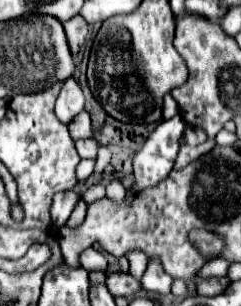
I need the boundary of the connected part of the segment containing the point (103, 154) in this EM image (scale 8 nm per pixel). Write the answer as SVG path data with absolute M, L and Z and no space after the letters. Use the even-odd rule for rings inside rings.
M99 145L97 167L95 167L95 173L97 173L97 175L101 175L101 173L105 171L105 167L107 167L107 163L109 163L109 159L111 159L111 153L109 153L109 149L107 149L105 145Z

